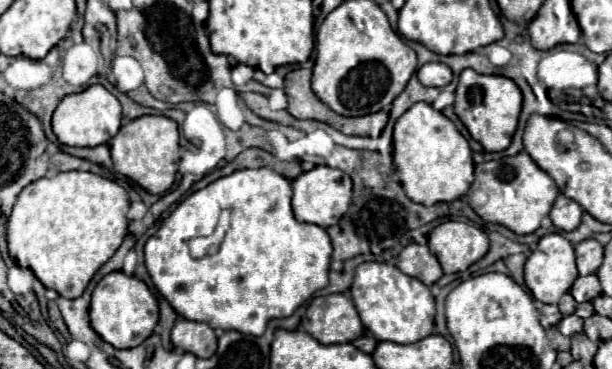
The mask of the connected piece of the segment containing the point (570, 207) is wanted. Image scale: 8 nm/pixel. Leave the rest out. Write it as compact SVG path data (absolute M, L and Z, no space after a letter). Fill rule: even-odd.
M560 194L550 210L550 220L554 222L554 226L560 230L574 230L580 226L580 218L582 218L580 204Z

